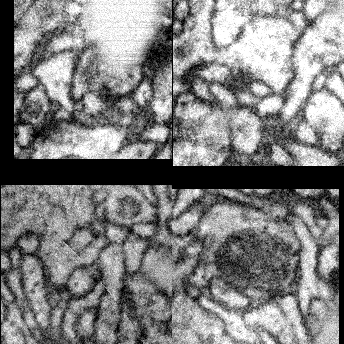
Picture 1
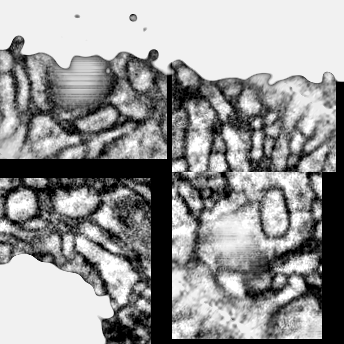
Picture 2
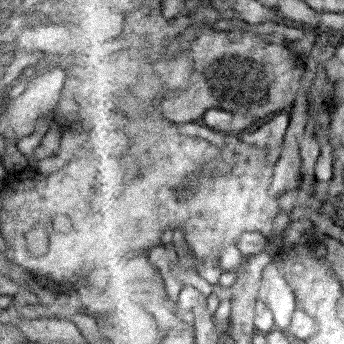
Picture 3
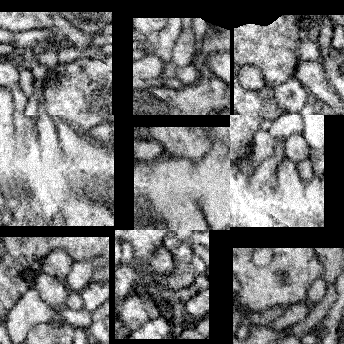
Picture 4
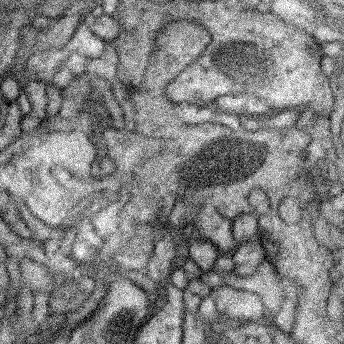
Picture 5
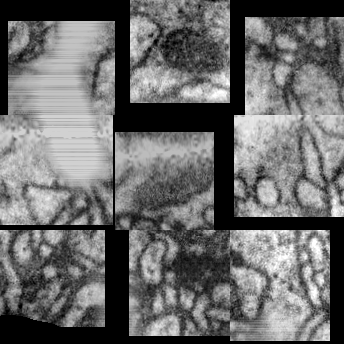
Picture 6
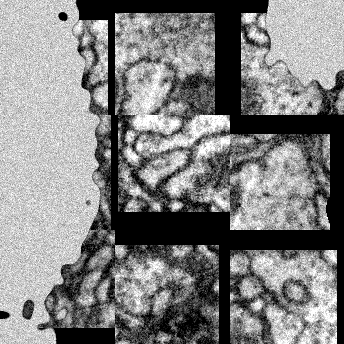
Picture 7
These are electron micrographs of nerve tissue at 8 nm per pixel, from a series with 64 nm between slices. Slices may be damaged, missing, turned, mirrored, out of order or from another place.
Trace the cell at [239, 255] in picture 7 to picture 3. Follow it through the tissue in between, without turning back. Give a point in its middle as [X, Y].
[251, 244]

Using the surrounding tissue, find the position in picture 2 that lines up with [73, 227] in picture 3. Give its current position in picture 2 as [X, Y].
[238, 207]

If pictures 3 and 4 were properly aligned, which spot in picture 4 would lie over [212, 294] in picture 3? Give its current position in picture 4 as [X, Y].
[89, 321]

